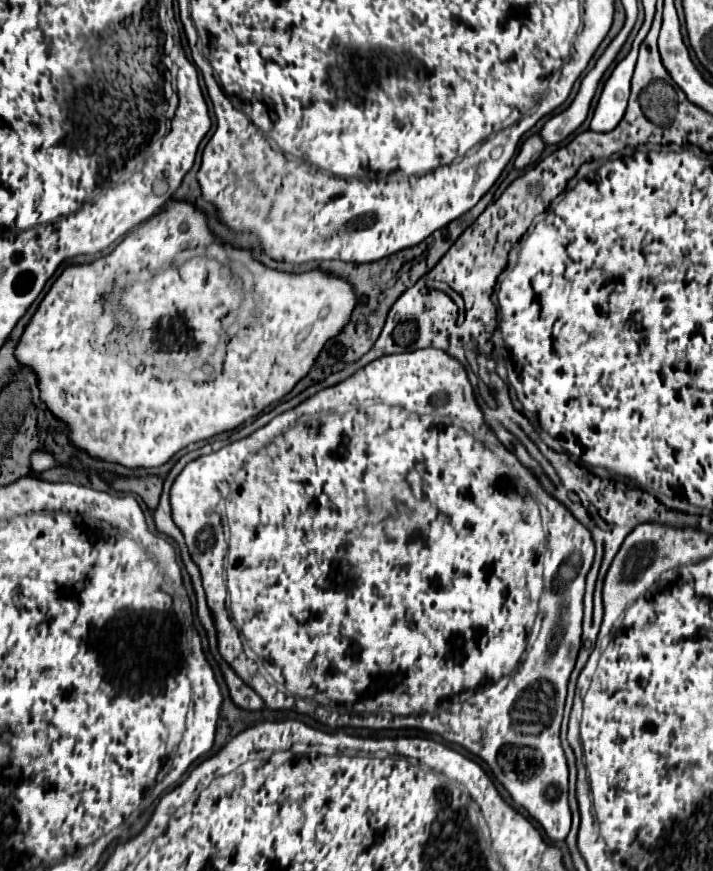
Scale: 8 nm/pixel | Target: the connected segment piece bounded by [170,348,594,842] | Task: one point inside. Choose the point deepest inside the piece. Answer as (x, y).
(386, 512)

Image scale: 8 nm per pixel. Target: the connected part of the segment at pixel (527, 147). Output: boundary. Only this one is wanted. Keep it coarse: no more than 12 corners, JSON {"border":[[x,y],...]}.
{"border":[[540,134],[522,144],[516,168],[524,170],[540,158],[546,144]]}

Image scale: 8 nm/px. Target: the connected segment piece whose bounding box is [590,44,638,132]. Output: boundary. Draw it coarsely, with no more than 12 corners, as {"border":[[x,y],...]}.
{"border":[[638,46],[604,82],[590,130],[610,132],[622,120]]}

